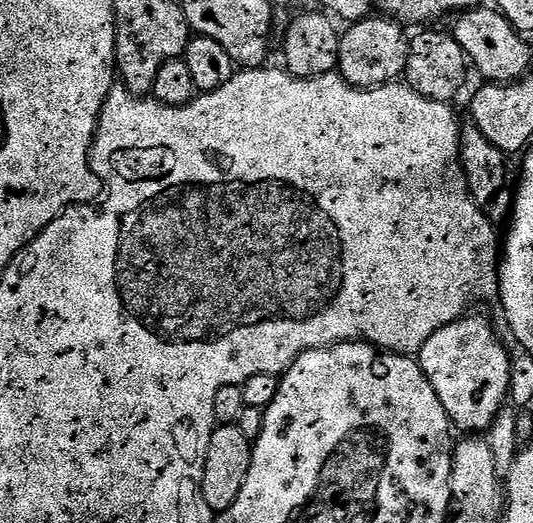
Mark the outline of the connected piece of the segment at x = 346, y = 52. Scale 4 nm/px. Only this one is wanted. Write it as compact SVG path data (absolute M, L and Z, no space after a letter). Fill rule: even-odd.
M369 17L351 24L340 37L338 73L351 87L383 87L399 80L408 64L410 35L391 17ZM380 18L380 19L376 19Z

